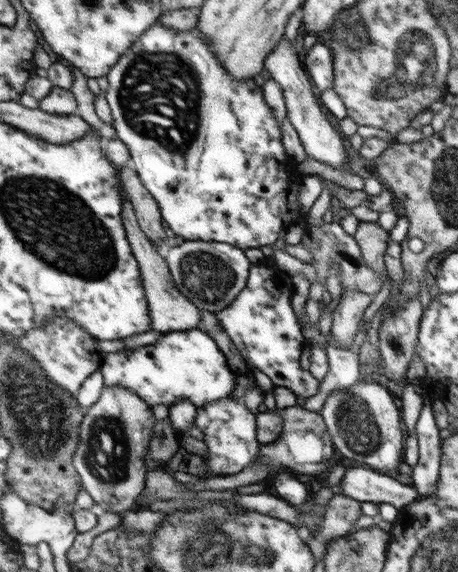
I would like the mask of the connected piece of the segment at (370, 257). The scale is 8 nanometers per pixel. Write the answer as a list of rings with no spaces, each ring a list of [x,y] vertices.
[[[359,221],[357,231],[354,234],[360,245],[361,254],[364,255],[365,262],[377,273],[386,272],[383,256],[387,246],[389,246],[387,243],[389,235],[389,231],[381,228],[376,222],[363,221]]]

